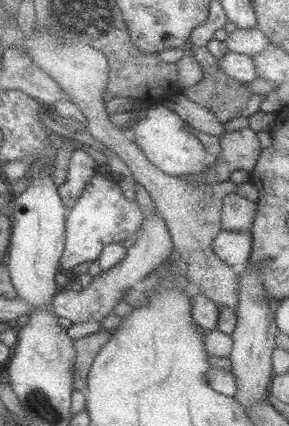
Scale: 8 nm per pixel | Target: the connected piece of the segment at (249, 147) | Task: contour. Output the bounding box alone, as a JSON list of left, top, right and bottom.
[201,126,262,182]

